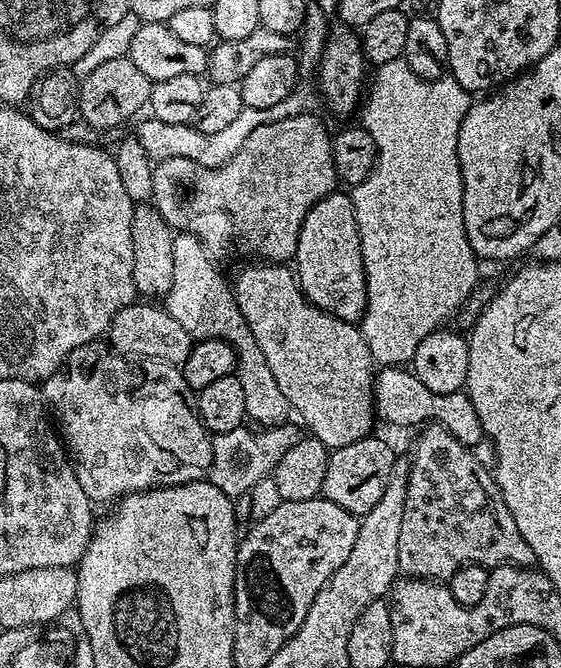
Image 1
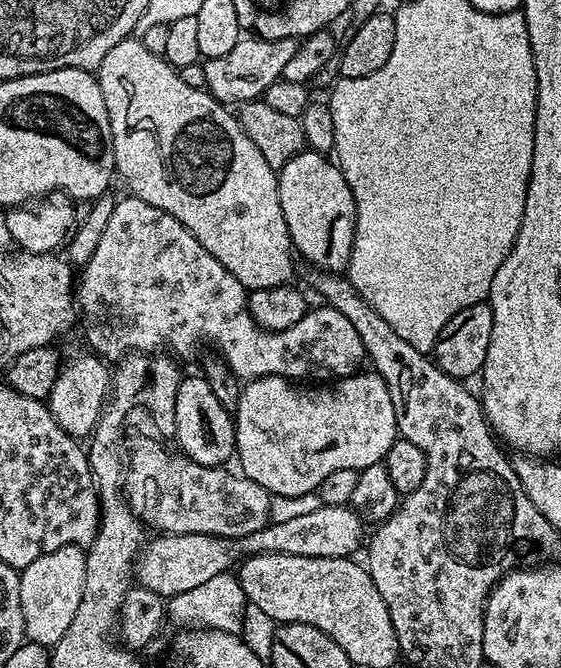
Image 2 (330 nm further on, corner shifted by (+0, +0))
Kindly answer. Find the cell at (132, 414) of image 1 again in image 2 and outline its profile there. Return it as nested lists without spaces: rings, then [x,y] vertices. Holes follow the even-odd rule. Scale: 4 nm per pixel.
[[[144,444],[132,456],[132,461],[127,461],[126,471],[122,476],[122,487],[128,505],[132,508],[132,513],[139,518],[140,523],[147,526],[149,529],[157,528],[155,531],[160,534],[171,534],[181,536],[182,534],[210,534],[211,536],[245,536],[246,534],[254,534],[256,530],[262,530],[267,527],[272,519],[272,496],[262,486],[258,486],[258,482],[245,478],[243,475],[237,474],[235,471],[227,472],[227,467],[221,466],[218,468],[207,468],[198,462],[194,462],[190,457],[184,455],[179,450],[171,452],[168,448],[163,448],[160,444]]]

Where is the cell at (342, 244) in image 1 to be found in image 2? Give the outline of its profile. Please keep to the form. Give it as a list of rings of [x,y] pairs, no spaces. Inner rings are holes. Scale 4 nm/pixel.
[[[305,150],[278,170],[282,214],[290,230],[293,249],[312,263],[313,269],[344,274],[352,257],[356,237],[354,194],[339,164],[323,152]]]

